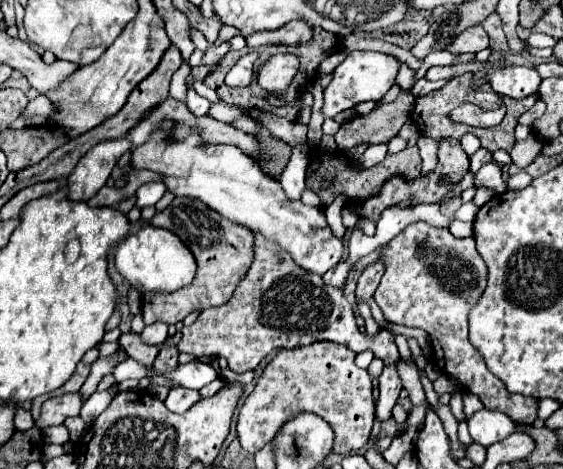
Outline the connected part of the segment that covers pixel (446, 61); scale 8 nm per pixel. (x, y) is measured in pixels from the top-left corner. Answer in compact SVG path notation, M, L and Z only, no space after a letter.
M447 49L429 53L429 57L425 57L425 59L423 59L423 65L417 69L415 79L421 79L429 67L433 67L433 65L451 65L455 59L459 59L459 55L457 55L457 53L451 53L451 51L447 51Z

